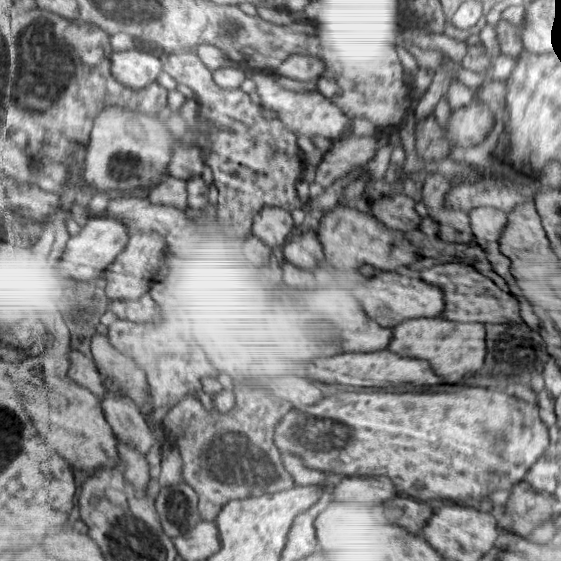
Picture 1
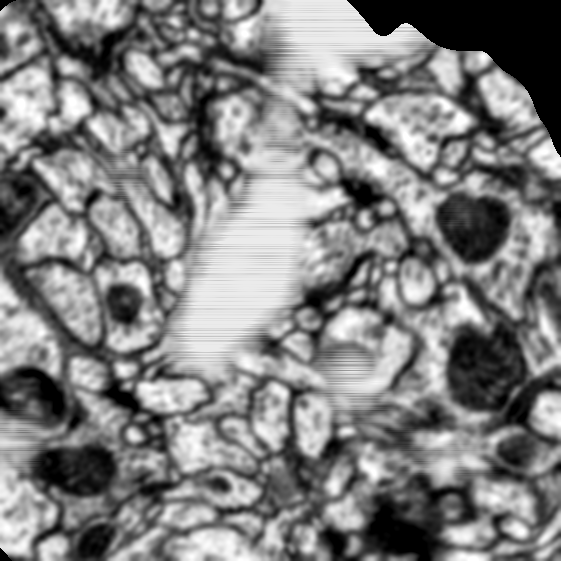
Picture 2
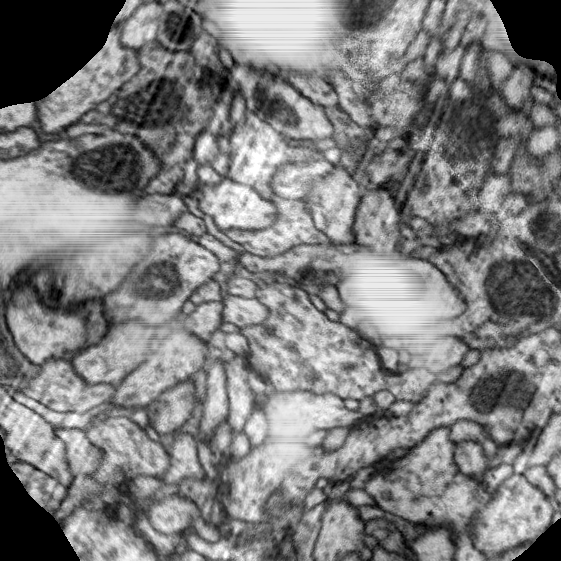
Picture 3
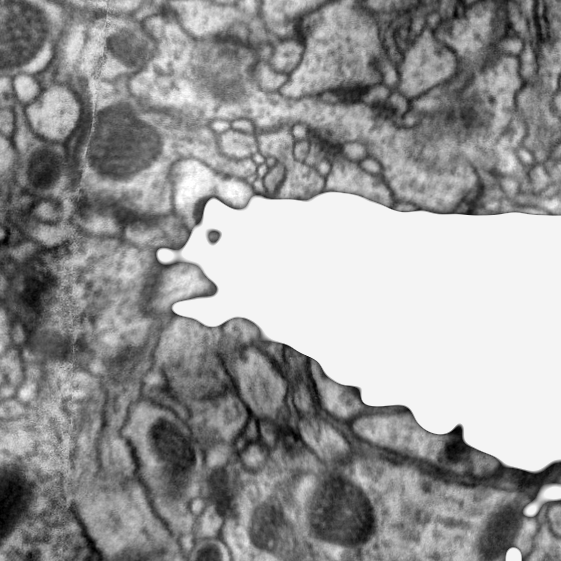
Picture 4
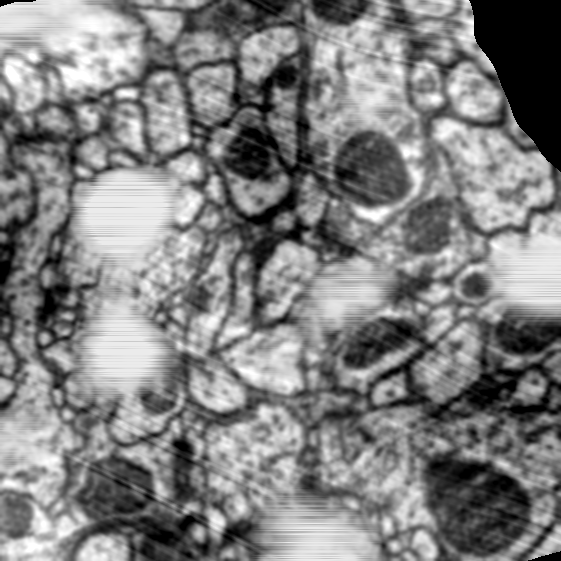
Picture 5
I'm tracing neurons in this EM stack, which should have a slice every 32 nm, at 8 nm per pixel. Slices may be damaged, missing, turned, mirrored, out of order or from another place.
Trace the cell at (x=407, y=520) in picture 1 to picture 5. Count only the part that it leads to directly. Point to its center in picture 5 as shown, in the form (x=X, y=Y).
(x=435, y=41)

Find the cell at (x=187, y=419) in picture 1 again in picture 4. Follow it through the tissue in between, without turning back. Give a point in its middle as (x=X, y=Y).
(x=262, y=528)

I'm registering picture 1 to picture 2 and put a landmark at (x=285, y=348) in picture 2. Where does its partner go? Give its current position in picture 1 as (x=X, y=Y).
(x=176, y=206)

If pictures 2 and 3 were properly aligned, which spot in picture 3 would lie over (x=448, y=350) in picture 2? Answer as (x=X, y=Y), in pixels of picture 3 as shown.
(x=487, y=304)

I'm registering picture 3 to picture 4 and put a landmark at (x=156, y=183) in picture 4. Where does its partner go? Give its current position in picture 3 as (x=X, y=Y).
(x=465, y=276)

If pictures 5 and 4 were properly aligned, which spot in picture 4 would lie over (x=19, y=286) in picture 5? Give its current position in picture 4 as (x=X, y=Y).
(x=357, y=121)

